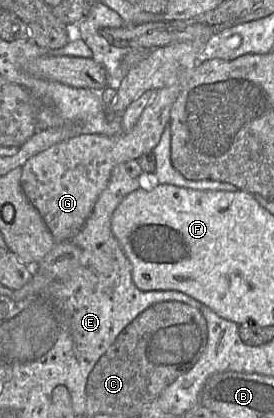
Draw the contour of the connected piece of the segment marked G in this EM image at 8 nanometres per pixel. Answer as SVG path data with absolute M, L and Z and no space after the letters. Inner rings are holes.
M198 60L196 63L184 64L183 69L168 86L156 91L152 102L144 109L131 131L122 132L115 136L80 134L38 153L22 166L20 183L23 191L31 204L40 213L56 243L70 240L81 229L90 216L99 196L106 188L111 173L117 165L129 160L137 160L140 156L152 151L157 146L163 131L169 126L174 103L189 82L195 67L200 61L202 60Z

